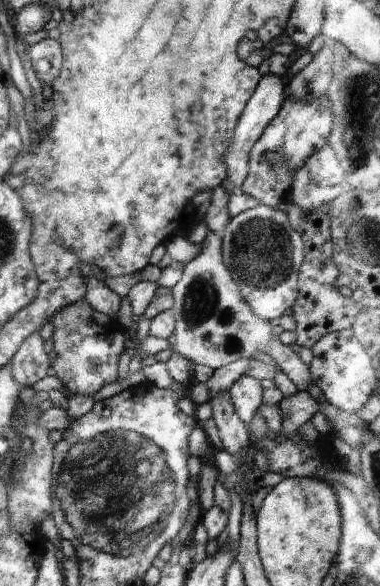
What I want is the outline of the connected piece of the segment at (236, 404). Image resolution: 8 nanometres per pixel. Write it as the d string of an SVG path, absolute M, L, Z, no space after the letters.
M242 375L231 386L231 389L228 389L228 392L235 413L241 418L246 427L249 427L251 418L263 403L260 381L248 375Z

